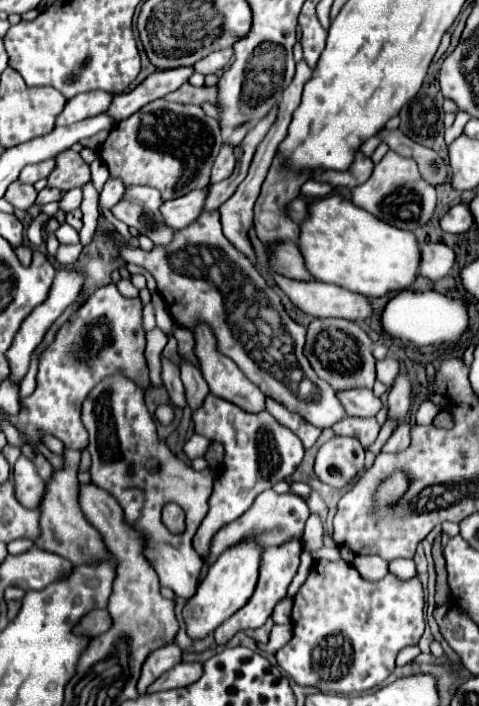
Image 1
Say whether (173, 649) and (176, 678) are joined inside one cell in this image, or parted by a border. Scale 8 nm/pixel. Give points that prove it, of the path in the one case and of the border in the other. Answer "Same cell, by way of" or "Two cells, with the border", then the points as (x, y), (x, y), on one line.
Two cells, with the border (146, 693), (147, 688), (157, 678), (160, 678), (165, 672), (172, 670), (183, 661)

